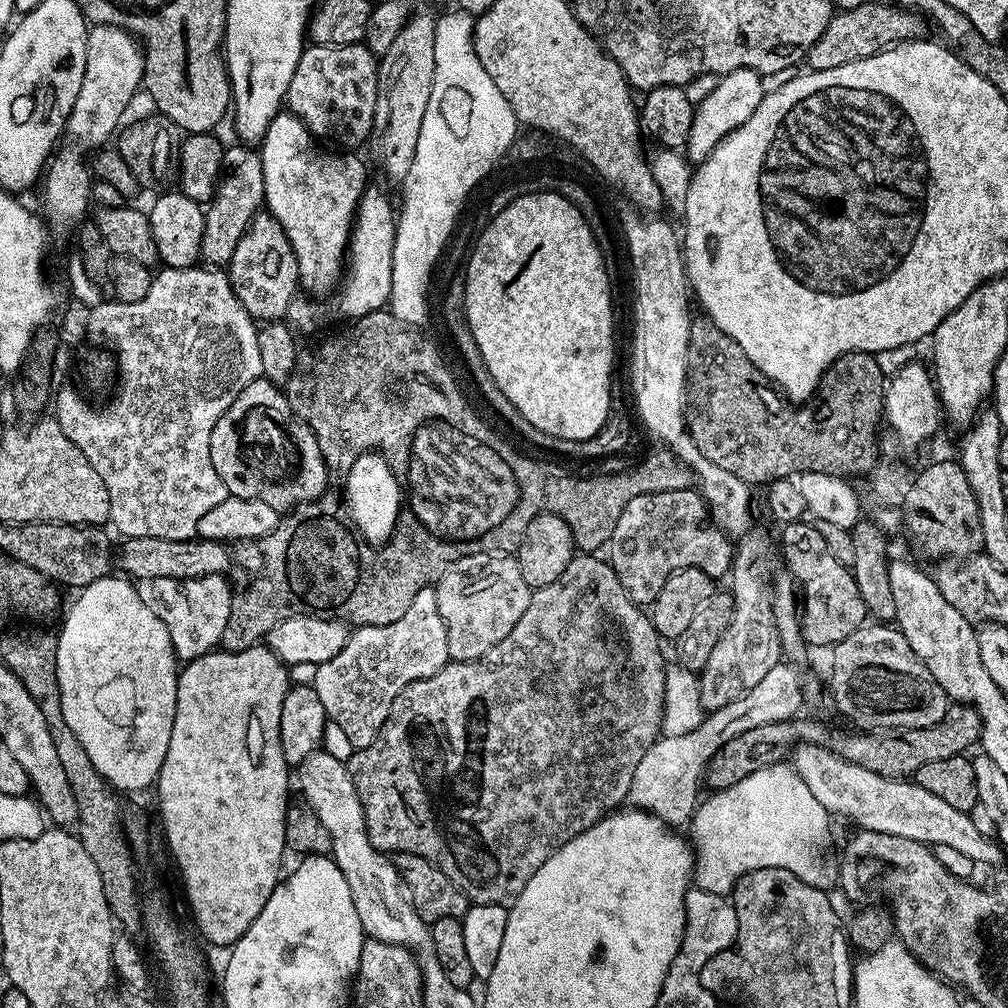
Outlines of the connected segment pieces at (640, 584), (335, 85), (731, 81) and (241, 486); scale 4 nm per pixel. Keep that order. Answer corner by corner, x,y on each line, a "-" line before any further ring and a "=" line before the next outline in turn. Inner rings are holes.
695,487
638,494
626,502
618,526
606,545
607,555
618,582
634,603
651,605
658,590
678,570
697,568
713,578
727,577
732,567
734,544
724,529
716,525
703,496
=
364,42
346,46
312,44
305,47
302,58
298,58
294,78
290,78
287,111
293,112
321,141
333,140
341,144
336,145
341,149
356,150
372,134
374,106
378,102
379,69
378,58
=
739,68
733,72
727,72
713,83
716,85
695,105
696,113
694,123
690,126
690,138
683,149
689,165
695,166
702,163
712,153
714,146
718,146
718,142
726,138
726,134
742,126
742,122
746,122
746,118
750,118
750,114
758,110
766,91
766,85
763,82
765,83
761,73
749,68
=
263,378
250,382
250,386
230,402
230,410
218,418
214,434
210,434
210,462
214,462
214,470
218,470
218,478
222,478
229,496
266,502
266,506
274,506
281,514
291,513
300,504
321,499
330,488
329,471
318,438
310,426
291,412
281,387

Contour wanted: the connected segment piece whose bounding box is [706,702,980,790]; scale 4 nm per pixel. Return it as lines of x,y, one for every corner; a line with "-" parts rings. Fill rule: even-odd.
955,702
949,703
942,722
925,728
878,728
843,732
840,728
827,728
820,720
800,719
754,726
754,730
746,730
746,734
726,742
708,763
707,787
709,784
712,790
729,788
742,782
742,778
754,774
754,770
787,761
793,747
798,744
817,744
829,748
834,754
846,758
846,762
854,762
854,766
862,766
891,780
903,780
915,777
917,770
926,766
926,762
939,762
942,758
965,755
969,751
967,748
980,739
980,715
976,709
970,704

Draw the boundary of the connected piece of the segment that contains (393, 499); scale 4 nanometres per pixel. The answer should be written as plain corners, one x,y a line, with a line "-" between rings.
367,451
354,462
348,478
342,484
345,494
348,495
348,512
352,515
353,520
351,520
351,523
354,525
355,531
361,537
364,535
368,539
365,541
372,546
387,544
392,539
392,534
395,532
396,525
399,524
402,515
402,509
400,509
400,488
402,492
402,484
401,481
400,484
396,481
396,476
392,471
394,471
393,465
379,451

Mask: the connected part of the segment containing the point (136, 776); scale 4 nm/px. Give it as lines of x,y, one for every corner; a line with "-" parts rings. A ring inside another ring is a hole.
109,574
98,578
98,582
90,582
90,586
79,589
76,601
68,613
65,611
64,625
56,636
56,673
58,674
58,690
62,698
62,718
66,718
66,726
74,730
74,738
82,742
82,750
86,750
90,762
94,762
94,770
102,774
102,778
112,785
117,793
140,792
143,788
151,789
155,785
158,774
162,770
162,762
166,762
166,750
170,747
170,734
174,730
174,710
176,709
176,691
178,690
178,661
176,651
170,642
168,627
162,622
155,607
147,599
136,593
137,585
120,574

